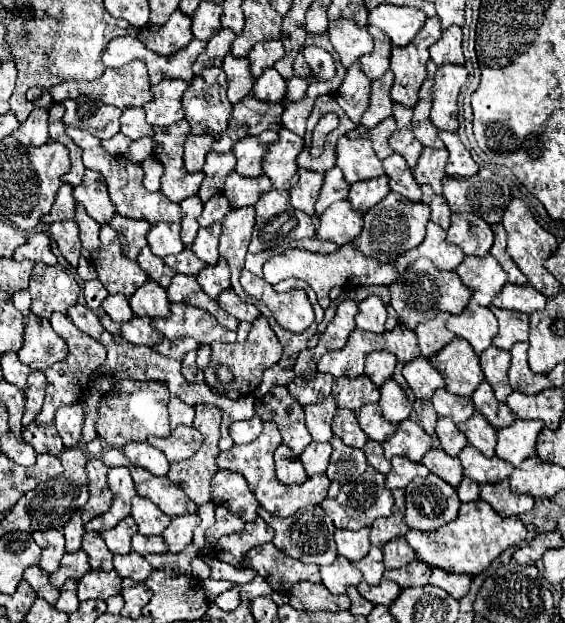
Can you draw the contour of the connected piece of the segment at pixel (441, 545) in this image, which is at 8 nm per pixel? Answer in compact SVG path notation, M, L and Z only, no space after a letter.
M484 500L466 502L460 506L460 514L454 522L442 526L440 530L422 534L416 530L410 530L406 534L408 544L414 548L418 558L430 566L452 570L452 572L464 572L464 574L480 574L484 572L494 558L498 558L506 548L520 544L526 538L526 526L520 518L510 516L502 518L492 510L492 506Z

